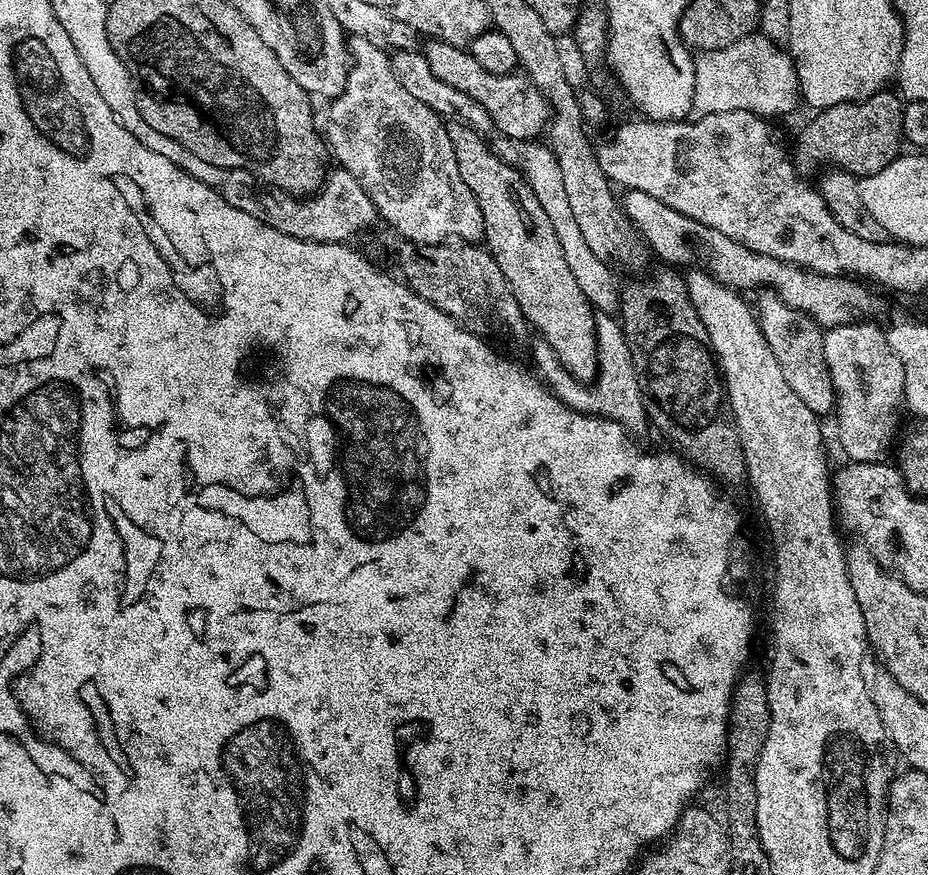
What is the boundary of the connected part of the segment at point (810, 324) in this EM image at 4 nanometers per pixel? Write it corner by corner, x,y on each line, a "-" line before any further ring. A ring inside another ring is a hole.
771,290
761,291
757,296
760,297
754,300
756,319
770,350
774,350
774,358
778,358
778,366
782,366
782,375
786,377
786,382
790,382
790,390
794,390
794,394
798,394
798,398
802,398
802,402
806,402
806,406
817,414
831,413
837,407
837,399
834,382
826,366
825,329
811,316
782,302

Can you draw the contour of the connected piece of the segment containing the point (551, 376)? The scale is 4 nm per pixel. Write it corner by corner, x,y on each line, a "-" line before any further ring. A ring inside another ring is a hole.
612,314
596,316
596,378
591,382
581,381
566,370
566,366
554,354
554,350
543,338
537,339
532,348
532,360
536,363
535,371
541,381
556,397
572,410
587,416
604,416
607,420
618,422
629,433
649,431
650,421
638,386
634,362
630,358
630,346
624,337
624,325

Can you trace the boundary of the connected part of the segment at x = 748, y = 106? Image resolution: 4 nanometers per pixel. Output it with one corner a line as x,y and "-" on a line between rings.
763,34
747,36
725,48
700,52
695,61
694,102
690,113
693,120
730,110
746,110
756,116
773,118
801,107
800,79
791,55

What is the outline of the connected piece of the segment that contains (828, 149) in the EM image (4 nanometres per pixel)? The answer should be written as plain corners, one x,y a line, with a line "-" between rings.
888,91
875,92
854,104
839,104
817,111
813,115
816,117
801,130
796,140
795,163
801,169
826,164
824,166
844,169
859,178
882,170
894,162
902,152
902,100
895,91

